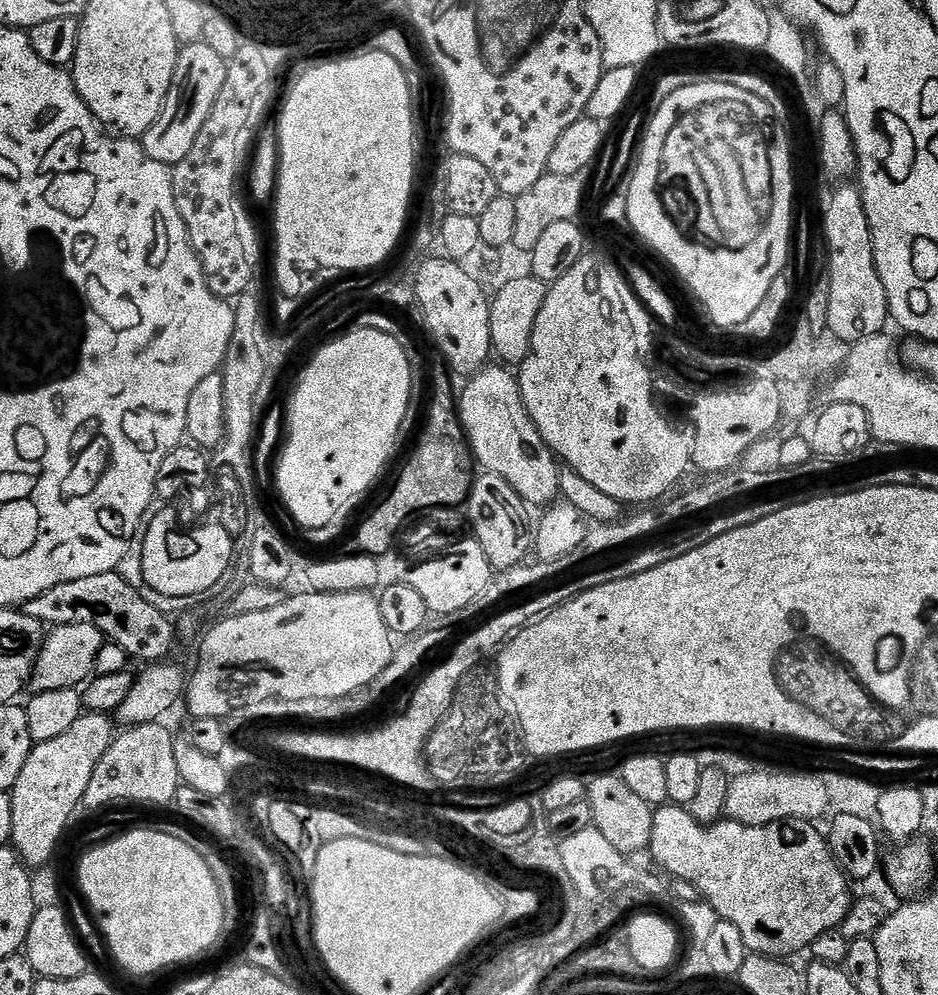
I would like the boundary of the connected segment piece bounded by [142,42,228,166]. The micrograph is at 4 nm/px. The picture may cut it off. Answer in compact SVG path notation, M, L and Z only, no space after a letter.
M203 42L186 44L181 47L178 66L174 70L174 78L170 82L166 102L154 126L150 126L150 130L142 137L146 154L154 158L154 162L162 162L171 166L182 162L182 158L186 158L186 154L194 150L198 130L206 126L206 118L210 118L210 110L214 110L214 102L218 102L222 82L226 82L227 69L228 61Z

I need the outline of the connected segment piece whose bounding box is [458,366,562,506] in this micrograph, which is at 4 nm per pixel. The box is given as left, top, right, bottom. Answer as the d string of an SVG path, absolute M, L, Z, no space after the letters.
M485 366L475 373L467 381L468 384L458 396L458 411L460 413L460 422L464 425L464 433L468 435L468 443L472 446L472 455L475 463L480 464L485 473L502 478L514 486L514 490L525 504L535 506L535 504L551 505L553 501L561 495L559 488L559 478L562 471L552 451L549 450L548 444L538 434L538 426L530 418L526 406L522 402L520 393L520 382L515 375L512 376L507 367L504 366Z

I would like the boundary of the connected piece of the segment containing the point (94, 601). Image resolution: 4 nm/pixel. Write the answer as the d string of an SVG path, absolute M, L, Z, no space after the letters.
M114 571L106 574L94 574L91 578L78 578L75 582L62 582L62 586L54 586L51 590L46 590L46 594L38 594L38 598L30 598L30 602L26 602L22 606L22 610L27 616L45 626L58 624L93 624L98 626L98 630L102 630L105 638L121 647L133 661L167 661L171 657L168 655L171 654L172 647L175 646L176 640L178 641L178 632L173 621L168 614L150 606L142 598L139 587L136 584L127 584L120 575L119 571Z

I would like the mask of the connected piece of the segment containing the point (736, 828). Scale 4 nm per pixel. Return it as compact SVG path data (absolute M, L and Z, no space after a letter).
M660 806L654 812L654 826L652 827L652 842L650 853L669 872L669 877L677 880L689 880L701 892L703 901L708 903L719 916L726 922L734 922L742 934L742 942L746 942L749 953L758 956L771 956L773 958L788 958L791 952L800 952L811 949L814 938L822 938L824 932L839 929L843 920L847 918L848 911L852 908L854 894L850 887L850 881L838 866L838 862L832 856L828 848L828 842L823 831L816 829L817 825L810 820L789 819L787 822L768 825L744 825L736 820L721 818L714 824L700 824L688 812L684 806Z

